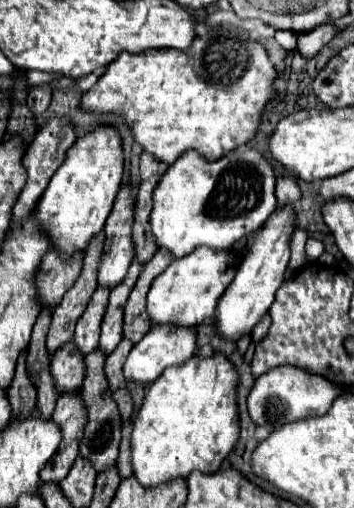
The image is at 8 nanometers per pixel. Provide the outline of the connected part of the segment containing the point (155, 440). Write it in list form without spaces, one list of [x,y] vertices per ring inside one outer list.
[[[212,355],[208,359],[192,357],[182,367],[166,369],[146,391],[144,403],[134,419],[132,429],[132,471],[140,485],[156,487],[174,479],[186,479],[192,471],[216,473],[232,451],[240,435],[238,409],[236,409],[236,385],[238,375],[224,355]]]

